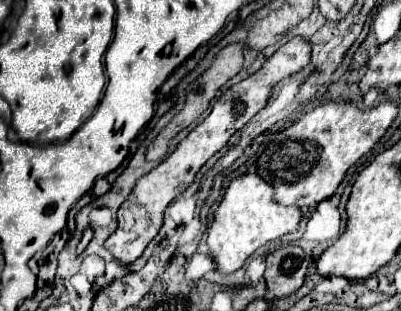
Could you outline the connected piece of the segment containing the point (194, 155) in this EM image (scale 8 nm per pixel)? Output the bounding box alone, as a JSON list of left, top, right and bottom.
[105,36,311,266]

